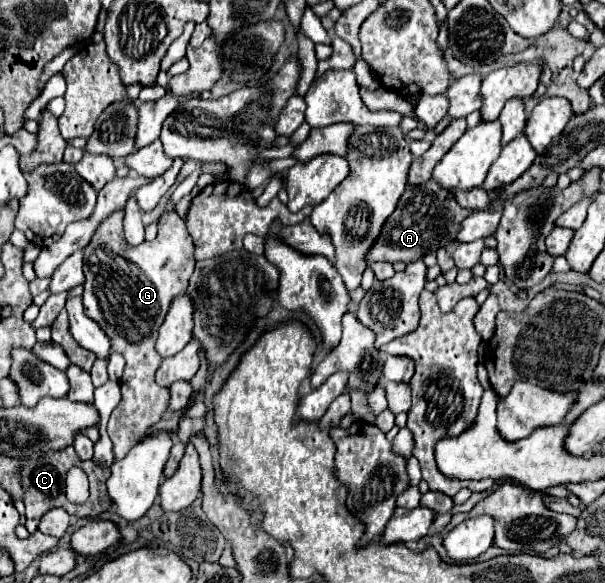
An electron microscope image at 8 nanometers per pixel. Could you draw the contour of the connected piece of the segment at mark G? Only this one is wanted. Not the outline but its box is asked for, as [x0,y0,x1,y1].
[83,212,195,460]

